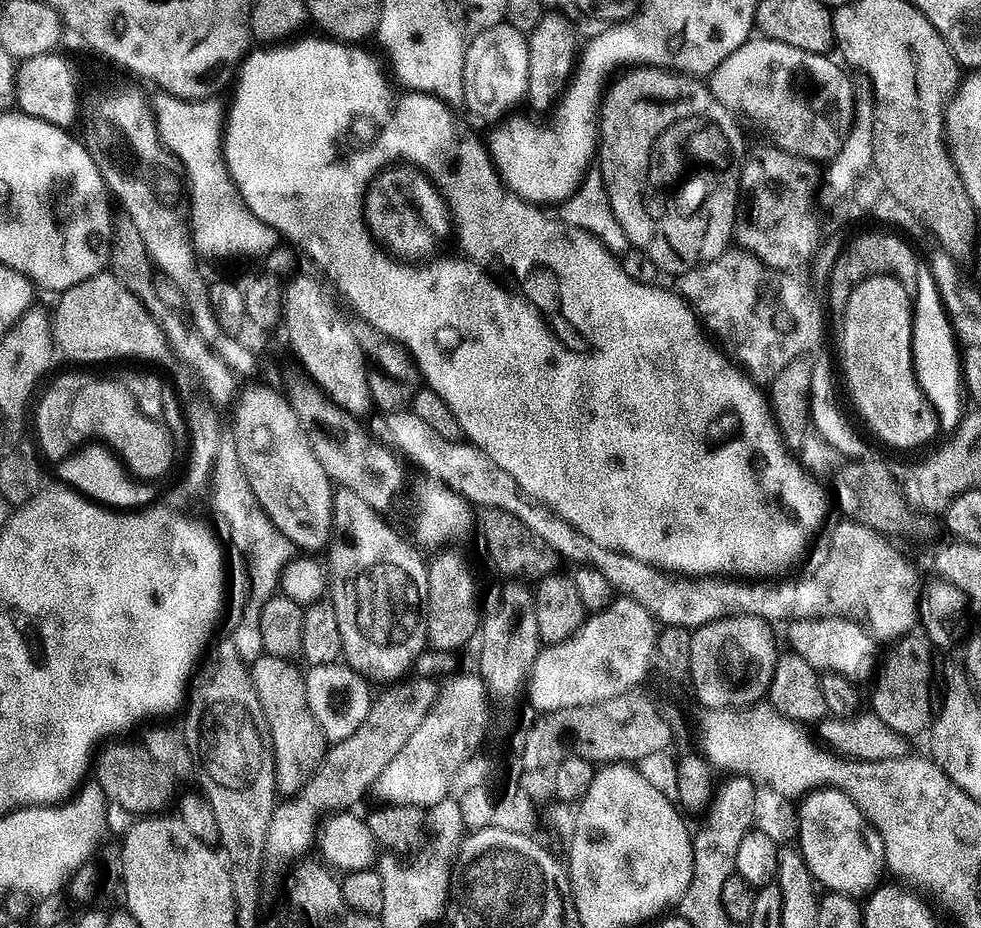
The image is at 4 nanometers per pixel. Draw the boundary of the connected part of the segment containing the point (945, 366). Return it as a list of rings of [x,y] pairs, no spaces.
[[[926,264],[918,268],[918,282],[913,299],[912,361],[915,364],[915,374],[919,385],[922,386],[923,393],[926,394],[927,400],[931,402],[936,412],[939,429],[946,434],[955,432],[964,417],[961,357],[955,332],[945,314],[944,304],[938,294],[931,267]]]

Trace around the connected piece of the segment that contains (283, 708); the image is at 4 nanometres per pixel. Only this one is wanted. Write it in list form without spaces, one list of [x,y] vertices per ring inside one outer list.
[[[263,654],[250,666],[254,690],[262,706],[262,714],[272,735],[272,753],[276,759],[276,787],[285,797],[291,798],[312,777],[322,762],[326,741],[314,714],[306,702],[304,672],[296,669],[291,660]]]

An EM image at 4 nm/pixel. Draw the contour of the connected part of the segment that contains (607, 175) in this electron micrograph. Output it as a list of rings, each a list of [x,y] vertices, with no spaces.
[[[637,66],[617,75],[605,91],[600,105],[598,174],[602,178],[602,182],[606,182],[606,194],[610,198],[610,210],[614,210],[614,218],[618,218],[622,230],[626,230],[629,245],[642,250],[642,254],[646,254],[646,258],[651,258],[654,266],[658,266],[661,273],[679,274],[696,268],[700,264],[705,264],[721,256],[723,252],[728,251],[733,243],[736,231],[736,210],[740,199],[740,170],[746,159],[744,136],[740,133],[739,127],[741,128],[741,125],[738,123],[737,117],[733,116],[726,106],[722,106],[722,102],[718,102],[718,98],[714,98],[712,89],[703,79],[694,76],[686,76],[662,68]]]

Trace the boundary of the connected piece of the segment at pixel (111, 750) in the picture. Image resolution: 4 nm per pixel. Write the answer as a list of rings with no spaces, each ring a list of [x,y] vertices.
[[[124,742],[109,743],[103,749],[105,752],[101,751],[95,757],[94,783],[102,786],[109,805],[116,807],[117,804],[122,811],[133,812],[133,817],[143,818],[163,813],[167,809],[164,807],[172,800],[172,787],[174,787],[172,775],[162,770],[162,766],[158,766],[158,762],[154,762],[154,758],[150,758],[148,751],[139,743],[120,743]]]

